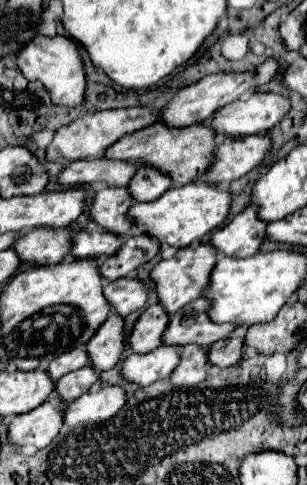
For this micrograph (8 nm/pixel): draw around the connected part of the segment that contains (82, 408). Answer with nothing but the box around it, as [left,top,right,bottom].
[64,386,128,426]

